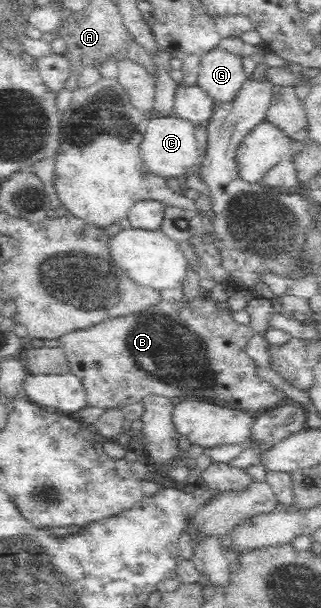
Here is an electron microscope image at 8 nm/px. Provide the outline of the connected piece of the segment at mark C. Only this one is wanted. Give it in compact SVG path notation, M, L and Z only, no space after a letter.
M170 116L148 117L145 134L139 146L139 154L149 172L166 179L181 180L191 173L201 160L195 139L193 124L183 118Z

